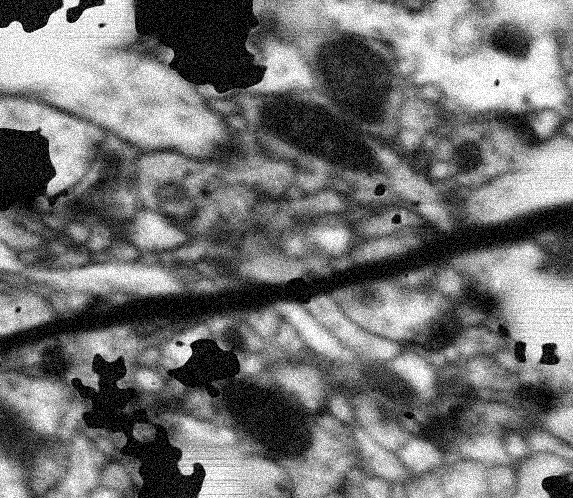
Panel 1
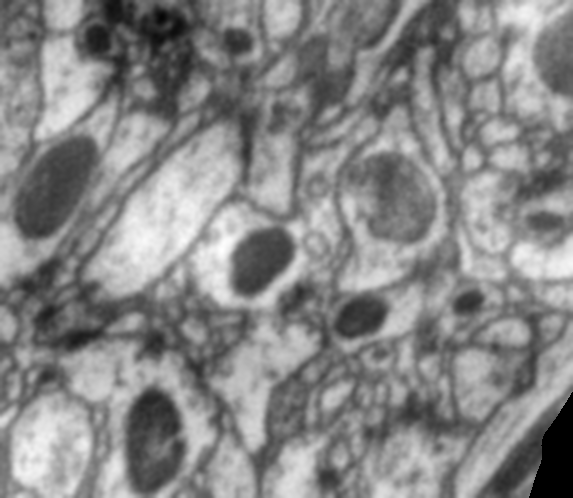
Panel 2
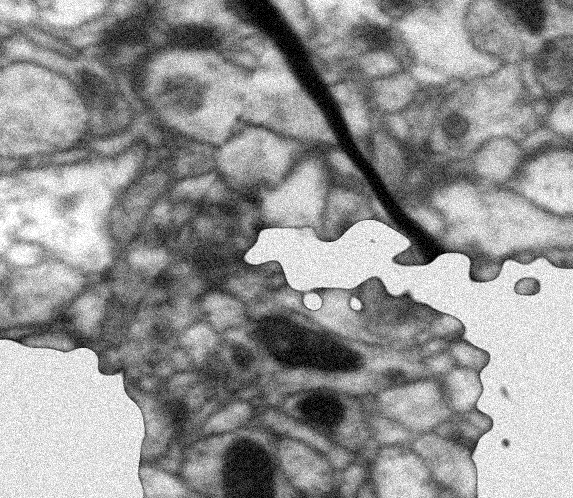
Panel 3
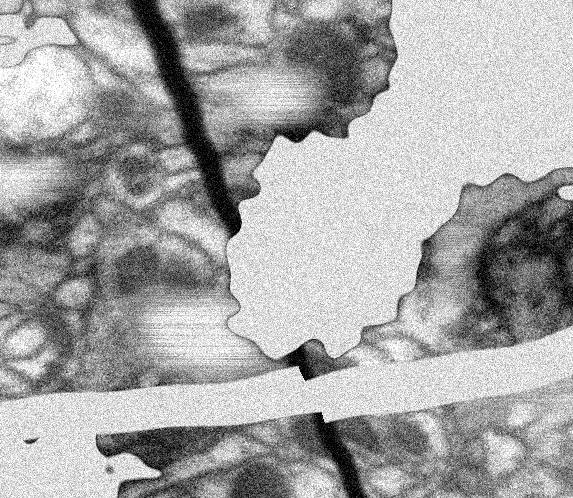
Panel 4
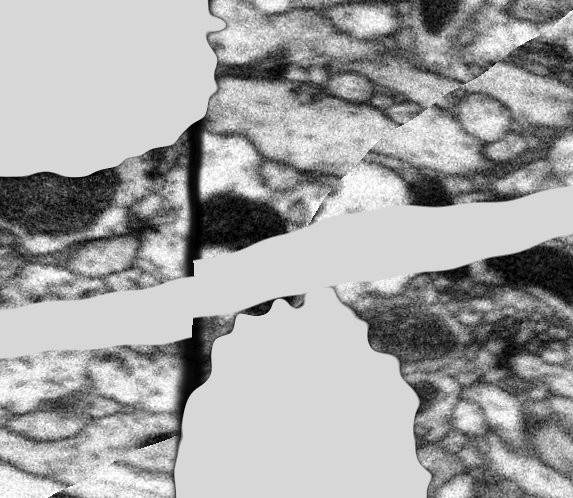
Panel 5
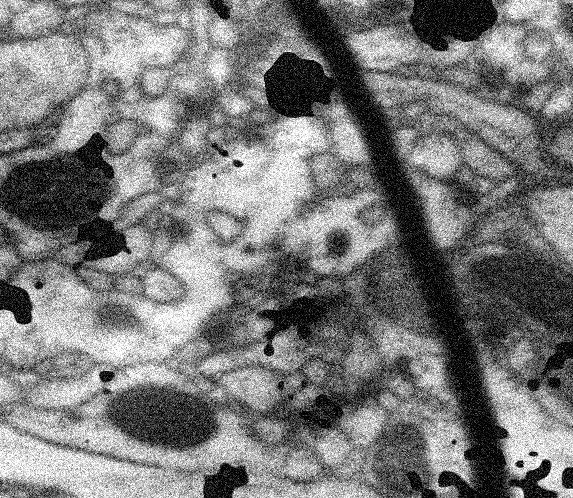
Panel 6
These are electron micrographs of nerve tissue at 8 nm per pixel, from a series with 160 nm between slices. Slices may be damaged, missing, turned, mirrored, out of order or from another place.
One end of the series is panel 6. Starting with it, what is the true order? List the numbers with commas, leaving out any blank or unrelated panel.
6, 5, 2, 3, 4, 1

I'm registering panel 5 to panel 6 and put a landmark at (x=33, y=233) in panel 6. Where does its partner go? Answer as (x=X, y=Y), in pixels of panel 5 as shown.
(x=30, y=234)

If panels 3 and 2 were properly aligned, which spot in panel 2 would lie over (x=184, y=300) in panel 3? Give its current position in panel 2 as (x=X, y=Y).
(x=310, y=383)

